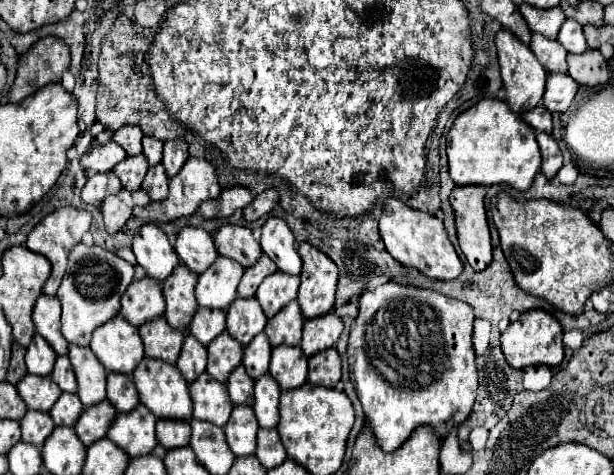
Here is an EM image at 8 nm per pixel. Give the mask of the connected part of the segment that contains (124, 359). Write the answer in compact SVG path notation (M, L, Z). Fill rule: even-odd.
M120 314L94 330L90 348L108 372L132 374L144 358L138 328L134 328Z

